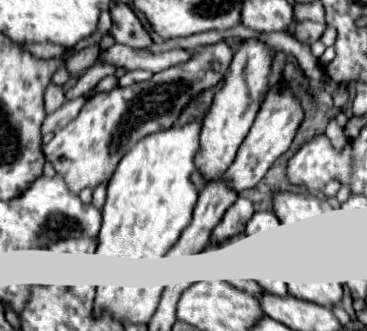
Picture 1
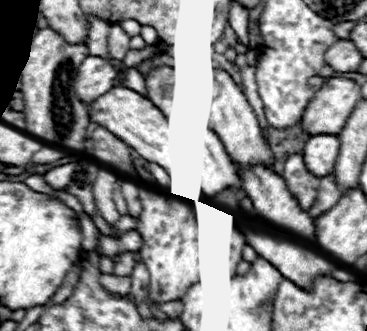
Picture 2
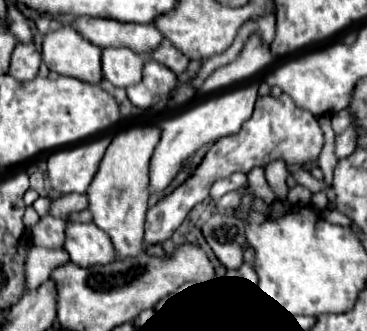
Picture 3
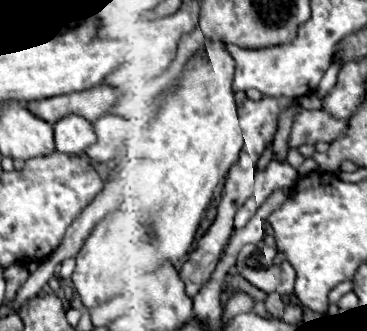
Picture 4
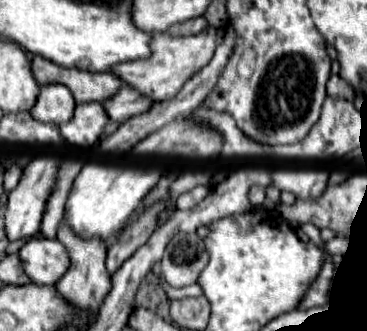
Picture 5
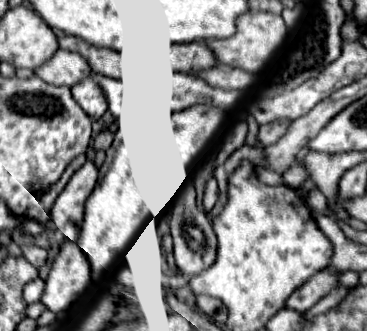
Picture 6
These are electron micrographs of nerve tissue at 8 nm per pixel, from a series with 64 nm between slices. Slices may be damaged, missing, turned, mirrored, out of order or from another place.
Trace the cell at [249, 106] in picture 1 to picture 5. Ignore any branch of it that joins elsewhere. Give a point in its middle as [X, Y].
[88, 282]

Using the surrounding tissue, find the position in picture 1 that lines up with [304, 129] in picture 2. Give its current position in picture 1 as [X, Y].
[283, 203]

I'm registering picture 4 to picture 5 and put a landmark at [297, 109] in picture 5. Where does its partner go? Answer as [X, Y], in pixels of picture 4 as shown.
[289, 13]

